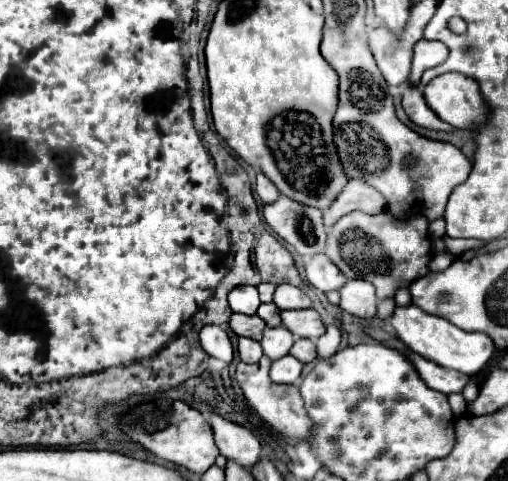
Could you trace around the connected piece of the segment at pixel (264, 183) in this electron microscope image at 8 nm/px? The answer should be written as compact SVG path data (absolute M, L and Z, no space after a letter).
M257 173L257 185L255 185L255 191L257 191L257 195L261 197L263 203L275 203L275 201L279 199L277 187L275 187L265 175L261 175L261 173Z

